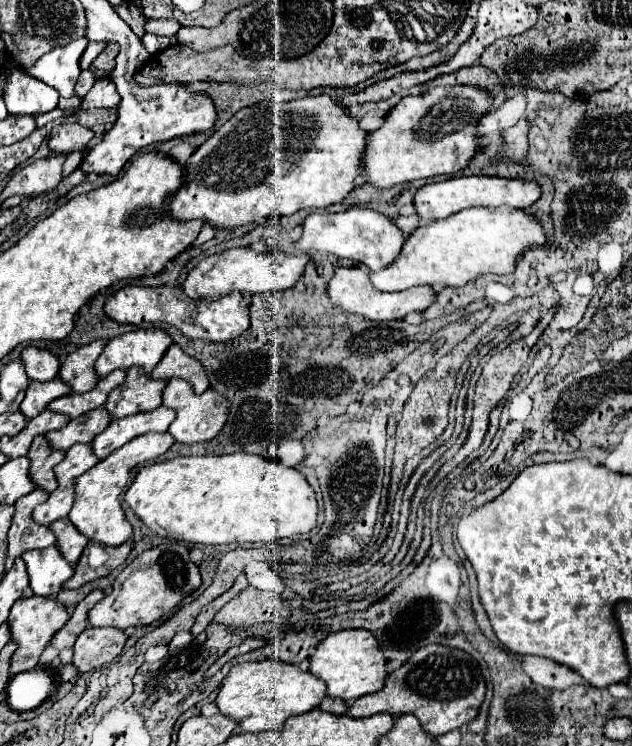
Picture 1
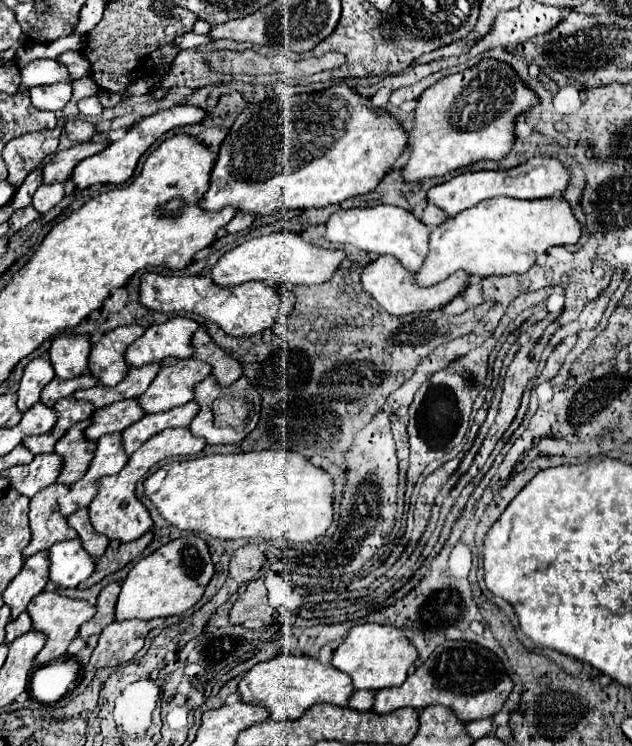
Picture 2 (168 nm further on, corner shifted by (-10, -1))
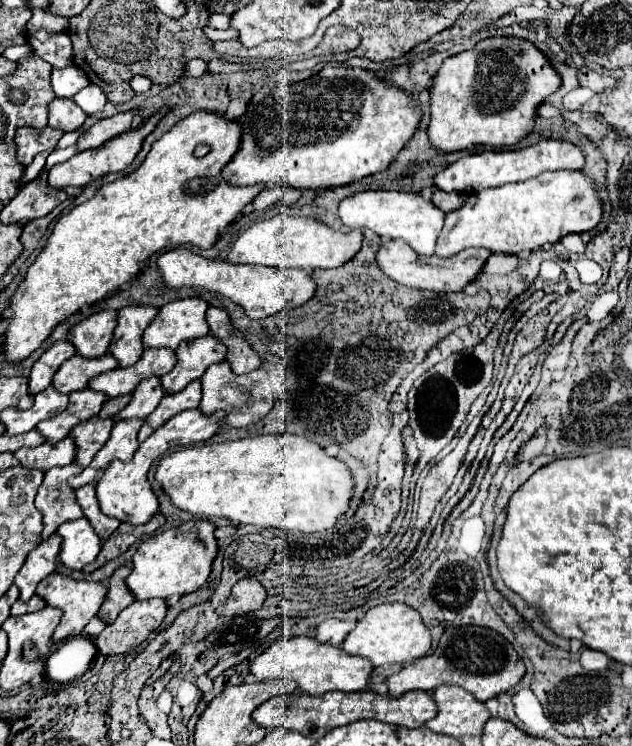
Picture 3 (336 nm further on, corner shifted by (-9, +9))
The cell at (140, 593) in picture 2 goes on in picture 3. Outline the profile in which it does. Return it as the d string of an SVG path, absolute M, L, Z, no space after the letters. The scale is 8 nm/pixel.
M190 520L144 540L132 558L134 566L126 578L126 584L130 590L134 590L132 594L136 600L190 594L208 580L216 554L218 546L214 538L214 524L208 520Z

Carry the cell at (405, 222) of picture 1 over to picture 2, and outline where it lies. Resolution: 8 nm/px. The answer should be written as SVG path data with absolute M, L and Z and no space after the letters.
M427 204L427 208L425 208L423 214L419 216L419 220L421 220L423 224L427 224L429 228L435 228L435 226L439 226L439 224L445 220L445 214L443 214L439 208L435 208L433 204Z

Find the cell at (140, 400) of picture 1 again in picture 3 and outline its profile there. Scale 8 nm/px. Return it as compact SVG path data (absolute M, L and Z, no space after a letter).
M208 334L182 342L176 350L176 356L178 364L172 368L172 372L162 376L162 386L170 394L180 392L192 380L198 380L210 364L222 362L226 358L226 346L218 342L218 338Z

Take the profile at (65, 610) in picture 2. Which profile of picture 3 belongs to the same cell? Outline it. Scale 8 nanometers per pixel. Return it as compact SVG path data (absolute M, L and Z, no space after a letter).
M52 572L48 574L36 588L36 594L42 596L46 600L48 606L56 606L64 612L62 622L58 624L56 632L54 632L54 642L62 642L66 638L70 638L72 634L78 636L84 626L98 614L104 598L106 598L106 586L102 582L92 582L92 580L74 580L70 576L64 576L60 572Z

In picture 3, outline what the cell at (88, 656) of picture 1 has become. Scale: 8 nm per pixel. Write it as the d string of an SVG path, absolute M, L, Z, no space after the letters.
M152 598L152 600L146 600L146 602L136 600L132 606L124 608L118 614L118 618L94 640L96 646L98 646L98 652L108 656L108 654L124 654L124 652L138 648L152 634L152 630L156 630L162 624L162 620L166 618L166 612L168 612L168 604L162 598Z

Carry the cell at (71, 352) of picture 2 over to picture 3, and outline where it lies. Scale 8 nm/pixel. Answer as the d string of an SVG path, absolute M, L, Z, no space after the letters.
M104 310L92 314L90 318L76 324L70 332L70 342L76 346L78 354L84 358L98 358L108 352L108 346L114 336L116 310Z

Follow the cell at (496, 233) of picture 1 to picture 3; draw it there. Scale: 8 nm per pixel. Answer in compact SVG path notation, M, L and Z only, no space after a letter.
M556 170L540 174L538 178L530 178L526 182L514 182L500 188L486 188L478 194L470 194L464 206L446 214L444 228L436 242L436 256L450 258L466 248L488 248L490 252L504 254L524 254L538 250L544 242L558 242L566 234L580 234L596 228L602 220L604 204L594 190L594 180L586 176L582 170Z

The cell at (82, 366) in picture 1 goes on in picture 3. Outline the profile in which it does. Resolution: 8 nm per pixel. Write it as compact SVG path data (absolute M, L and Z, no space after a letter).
M128 306L118 312L118 326L110 344L110 354L120 362L122 368L134 366L142 352L142 334L146 326L156 318L158 308L154 306Z

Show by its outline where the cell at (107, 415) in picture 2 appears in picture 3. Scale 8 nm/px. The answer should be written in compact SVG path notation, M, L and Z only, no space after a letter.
M146 378L146 382L138 384L138 388L132 392L132 402L116 416L118 420L128 418L146 418L156 410L160 400L164 398L164 390L160 384L160 378Z

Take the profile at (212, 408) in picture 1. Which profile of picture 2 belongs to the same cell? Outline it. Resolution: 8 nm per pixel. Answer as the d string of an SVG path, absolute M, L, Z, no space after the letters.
M207 376L193 388L193 392L195 392L193 400L199 404L199 414L189 424L189 430L191 434L205 438L207 444L237 444L251 432L251 428L257 426L261 396L249 384L249 380L239 378L235 384L227 388L219 388L215 384L215 378Z

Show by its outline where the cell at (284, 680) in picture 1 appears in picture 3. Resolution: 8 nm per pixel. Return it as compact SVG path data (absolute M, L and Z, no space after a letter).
M294 636L288 640L278 640L250 664L250 672L258 680L292 678L298 682L298 688L302 692L312 696L332 692L332 690L340 690L340 692L366 690L372 670L374 670L374 664L366 662L366 658L350 656L342 648L322 644L310 636Z

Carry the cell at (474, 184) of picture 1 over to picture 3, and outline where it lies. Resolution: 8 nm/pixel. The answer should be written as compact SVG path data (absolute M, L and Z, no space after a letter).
M540 140L534 146L518 148L518 150L488 150L472 156L464 156L436 174L434 184L444 192L464 192L474 194L484 188L494 188L510 182L522 182L528 178L538 176L540 172L548 170L580 170L584 166L584 154L578 146L566 140Z

